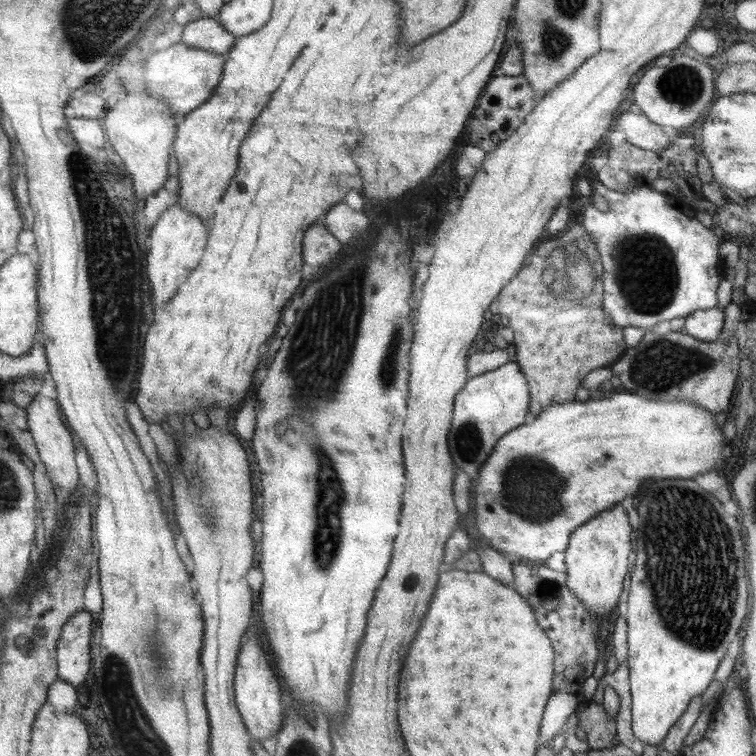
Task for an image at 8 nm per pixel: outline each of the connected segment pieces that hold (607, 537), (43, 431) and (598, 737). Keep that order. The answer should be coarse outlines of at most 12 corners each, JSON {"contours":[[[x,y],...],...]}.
{"contours":[[[621,504],[573,532],[569,586],[597,620],[631,552]],[[39,394],[29,430],[51,480],[79,486],[75,438],[59,400]],[[587,702],[579,722],[589,734],[591,750],[613,748],[615,716],[605,704]]]}

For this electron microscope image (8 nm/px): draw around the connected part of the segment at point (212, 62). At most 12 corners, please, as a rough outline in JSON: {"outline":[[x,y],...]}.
{"outline":[[181,40],[149,60],[147,88],[189,114],[215,96],[223,54]]}

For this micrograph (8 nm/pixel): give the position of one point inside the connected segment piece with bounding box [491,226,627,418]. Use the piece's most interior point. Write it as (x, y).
(560, 336)

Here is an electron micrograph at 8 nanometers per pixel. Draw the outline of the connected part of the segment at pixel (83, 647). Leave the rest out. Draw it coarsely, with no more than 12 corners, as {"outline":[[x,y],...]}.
{"outline":[[93,610],[65,626],[59,676],[83,684],[91,672]]}

